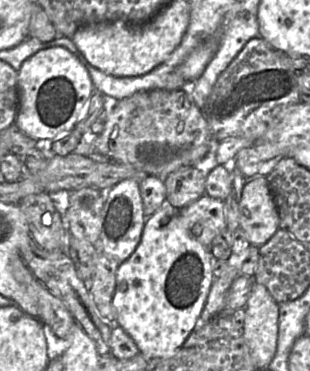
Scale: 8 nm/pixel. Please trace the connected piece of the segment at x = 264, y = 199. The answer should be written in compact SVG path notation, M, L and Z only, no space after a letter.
M266 177L248 179L239 200L239 227L246 233L249 242L261 247L279 228L279 214Z

